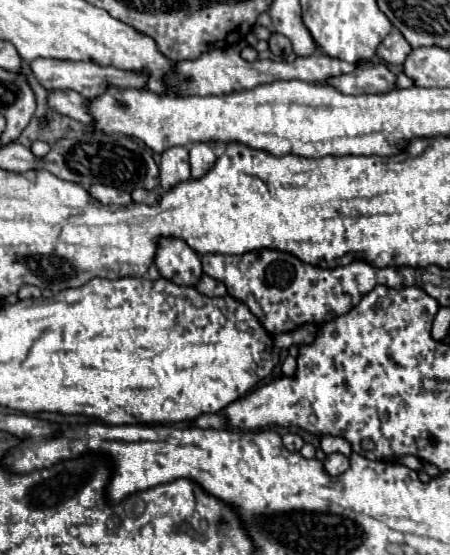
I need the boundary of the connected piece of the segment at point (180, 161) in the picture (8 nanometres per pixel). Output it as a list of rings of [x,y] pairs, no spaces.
[[[171,147],[161,155],[161,187],[163,191],[175,187],[179,181],[187,181],[189,175],[189,153],[187,147]]]

